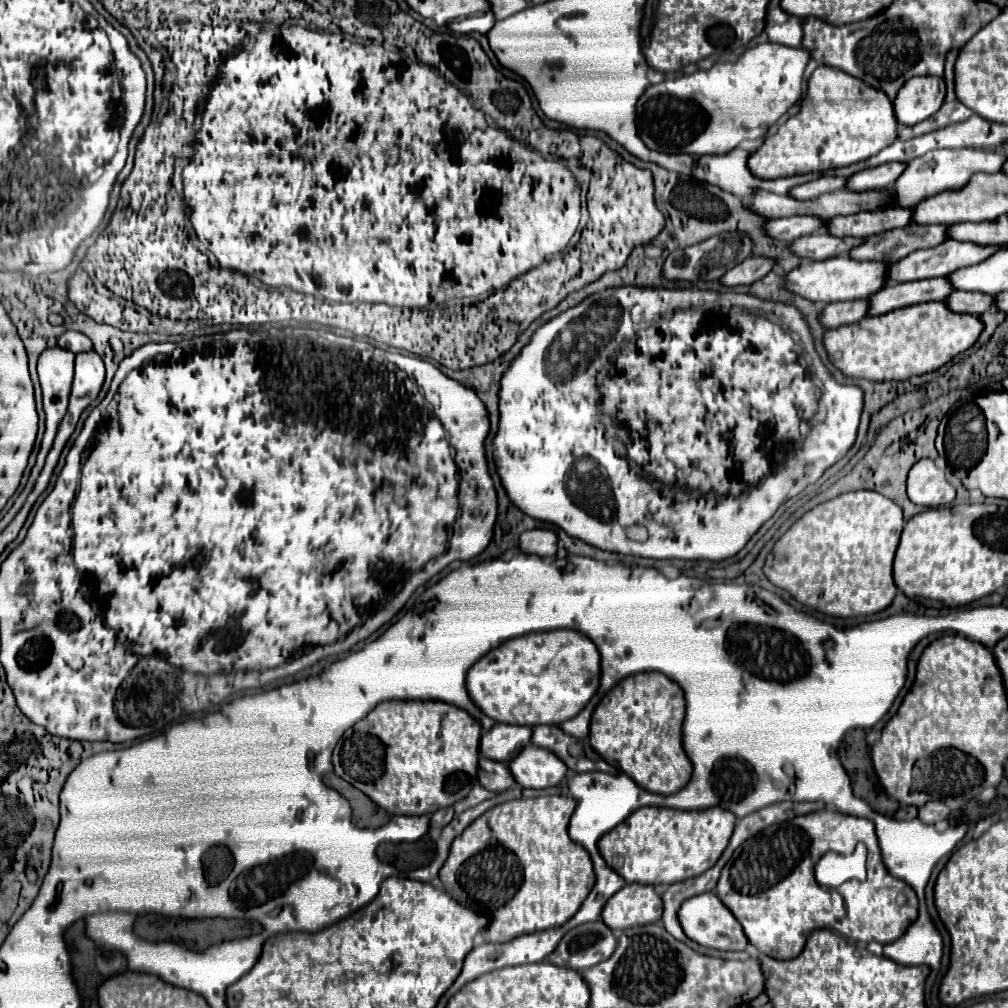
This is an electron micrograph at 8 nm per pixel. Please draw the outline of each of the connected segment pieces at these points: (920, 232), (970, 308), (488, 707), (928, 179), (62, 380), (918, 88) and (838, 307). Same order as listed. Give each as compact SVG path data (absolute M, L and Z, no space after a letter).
M907 224L903 228L887 230L883 234L867 236L863 244L849 250L853 260L875 260L875 262L897 262L907 254L923 248L933 248L947 240L945 230L939 226Z
M955 290L947 296L945 300L947 308L953 312L965 312L965 314L973 314L979 316L985 310L989 310L993 306L993 298L991 296L983 296L979 292L961 292Z
M553 630L553 632L537 632L527 636L517 636L495 650L487 652L481 660L477 660L467 672L467 692L475 706L481 708L483 714L503 724L519 724L519 726L537 726L537 724L561 724L573 716L577 716L589 698L595 694L599 686L599 652L595 644L575 632L575 630Z
M973 148L927 152L927 154L911 160L911 162L907 162L905 172L889 188L891 206L915 208L915 204L919 204L919 200L923 200L927 196L935 196L935 194L945 192L945 190L959 190L959 188L967 186L971 176L977 172L985 172L985 174L1001 172L1003 162L1005 162L1005 156L999 156L995 152L979 152Z
M59 346L47 348L47 352L39 356L37 372L39 372L41 388L43 388L43 408L47 414L47 420L45 420L47 428L41 442L39 458L47 456L55 440L57 426L61 424L67 412L69 392L71 392L71 382L73 382L73 362L75 362L75 354Z
M915 76L899 90L893 106L895 118L903 126L915 126L933 116L945 98L945 82L937 76Z
M853 300L853 302L835 302L827 304L821 314L819 322L825 328L839 328L843 324L853 324L859 322L861 318L867 316L867 302L863 300Z

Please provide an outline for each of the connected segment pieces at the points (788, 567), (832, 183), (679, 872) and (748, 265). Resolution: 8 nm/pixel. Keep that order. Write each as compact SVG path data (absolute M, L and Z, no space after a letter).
M857 490L827 500L803 514L773 546L765 558L763 572L777 588L787 590L797 602L831 616L867 616L887 608L897 592L893 582L893 556L903 530L901 508L873 490Z
M823 176L811 182L805 182L801 186L795 186L789 196L797 198L797 200L805 200L805 198L817 198L825 192L833 192L833 190L841 190L845 188L845 178L837 178L837 176Z
M643 806L625 822L601 836L599 854L625 882L639 884L673 884L703 874L727 848L727 840L735 828L735 816L719 806L707 810L671 810L659 806Z
M751 256L747 260L743 260L741 264L737 264L735 268L731 268L729 272L725 272L719 278L719 284L723 286L741 286L741 284L753 284L755 280L763 278L767 272L771 270L771 260L763 260L763 256Z

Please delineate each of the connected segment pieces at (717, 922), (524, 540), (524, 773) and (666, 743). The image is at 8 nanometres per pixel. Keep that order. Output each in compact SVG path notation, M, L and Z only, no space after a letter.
M705 892L695 898L689 898L679 908L679 922L683 932L695 940L701 946L715 948L715 950L745 950L747 938L743 934L741 924L735 920L735 916L723 906L723 902L715 896L715 892Z
M535 528L535 530L527 530L521 534L519 548L523 552L531 552L537 556L555 556L557 554L557 542L559 542L559 538L553 530Z
M531 746L523 748L523 752L509 762L509 770L521 788L557 786L567 774L567 768L563 768L563 764L559 764L551 752Z
M639 672L613 686L593 710L589 744L607 764L625 772L643 790L675 794L693 772L681 742L683 718L685 698L679 684L661 672Z

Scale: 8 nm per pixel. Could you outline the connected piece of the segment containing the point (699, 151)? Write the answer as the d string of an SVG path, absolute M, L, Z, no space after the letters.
M765 42L765 44L757 44L753 48L747 48L737 62L717 62L713 64L709 70L697 70L693 74L687 76L679 76L679 78L671 78L671 80L663 80L661 84L653 84L649 86L643 96L637 102L637 130L639 130L639 138L645 142L647 148L657 150L657 152L683 152L683 154L695 154L695 156L705 156L705 154L727 154L733 148L739 146L741 140L755 140L755 138L763 138L765 132L783 116L787 114L787 110L799 100L801 96L801 78L803 78L803 70L809 62L809 52L805 52L803 48L787 48L783 44L775 44L775 42Z

